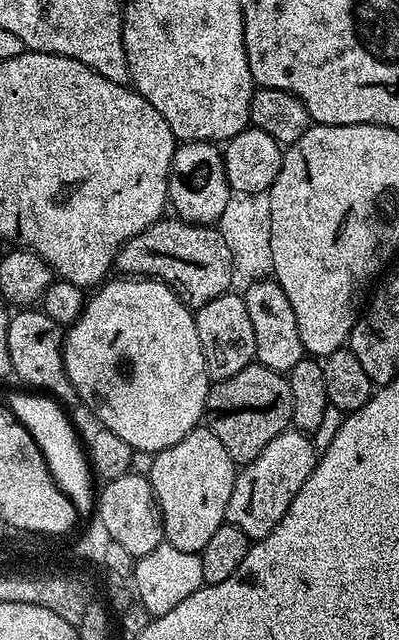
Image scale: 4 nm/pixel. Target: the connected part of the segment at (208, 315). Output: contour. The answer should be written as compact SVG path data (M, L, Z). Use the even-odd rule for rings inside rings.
M227 292L197 307L194 323L200 336L200 348L204 352L206 373L214 382L223 382L228 380L228 376L236 376L236 372L255 361L256 332L252 332L252 320L248 316L246 299L241 293Z

